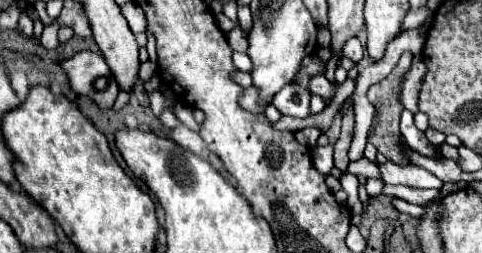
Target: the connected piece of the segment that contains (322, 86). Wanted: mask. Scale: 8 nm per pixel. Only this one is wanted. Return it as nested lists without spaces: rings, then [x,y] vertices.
[[[321,74],[321,76],[315,76],[315,78],[311,80],[311,94],[317,94],[317,96],[321,96],[325,102],[329,102],[329,100],[333,98],[335,90],[331,90],[331,82]]]

